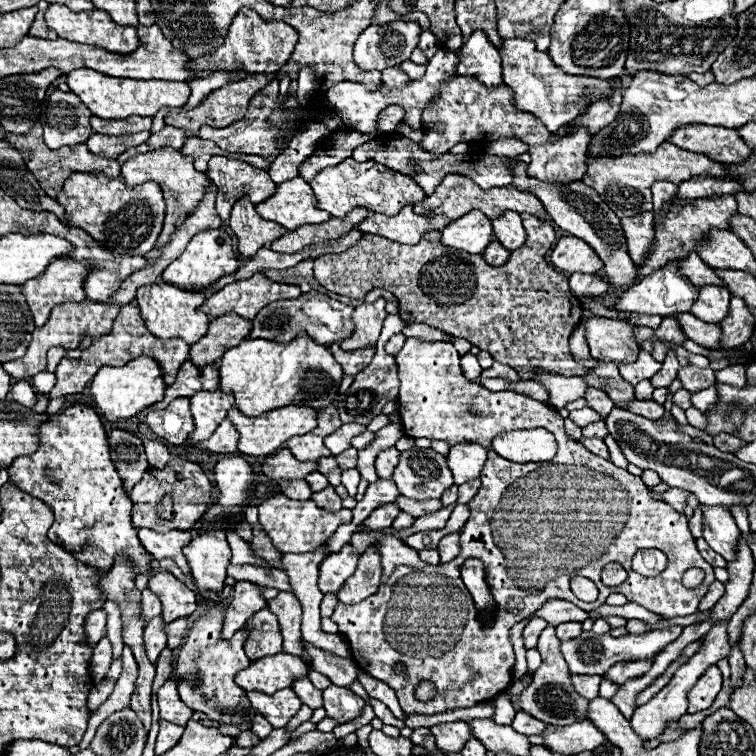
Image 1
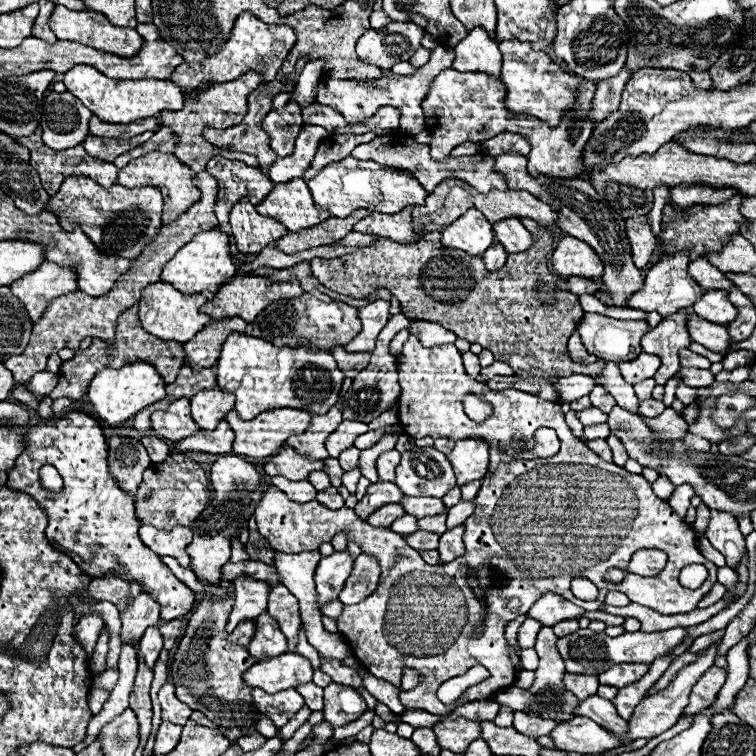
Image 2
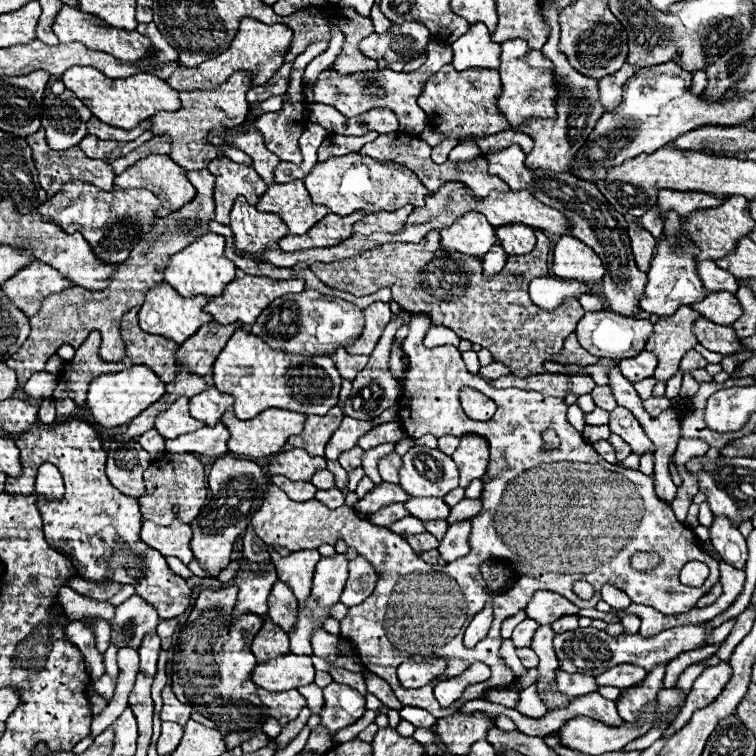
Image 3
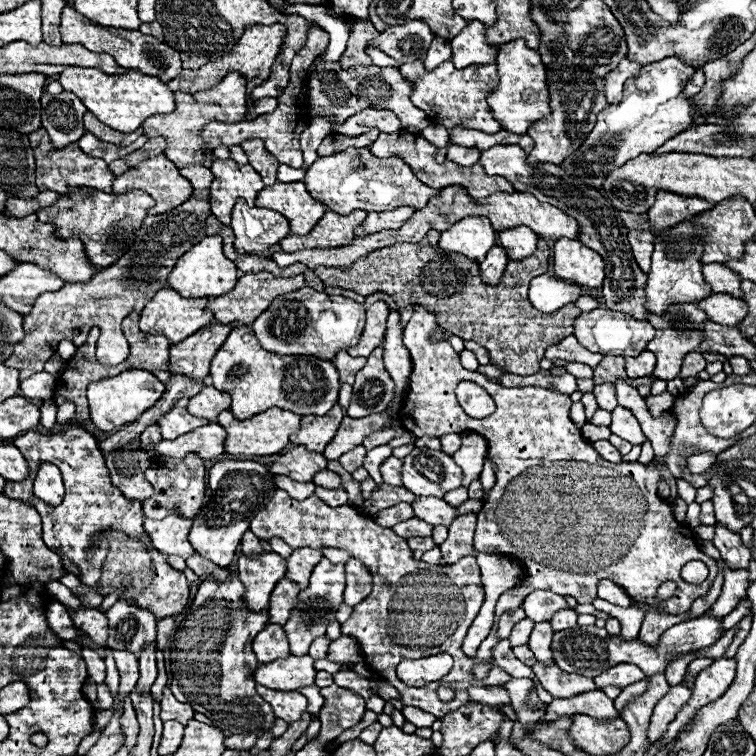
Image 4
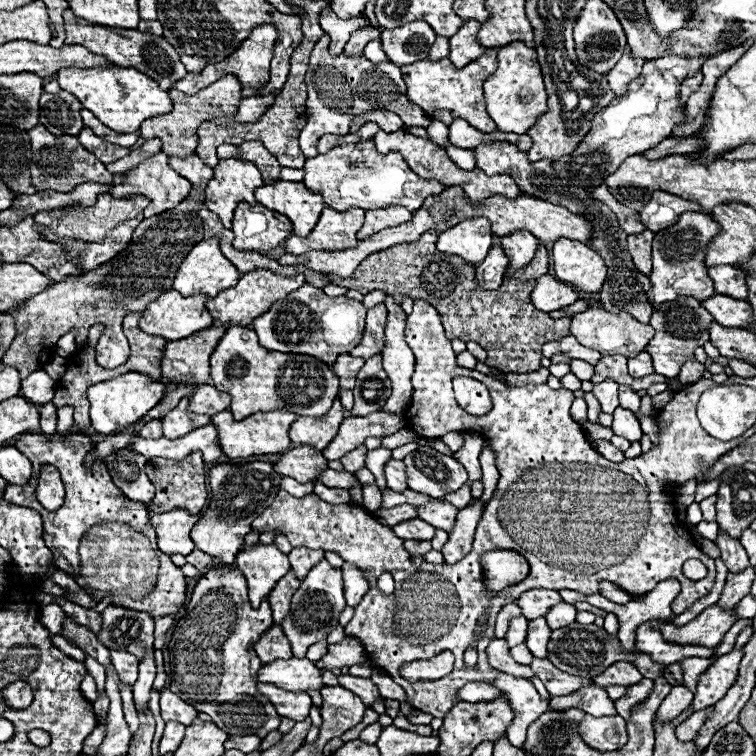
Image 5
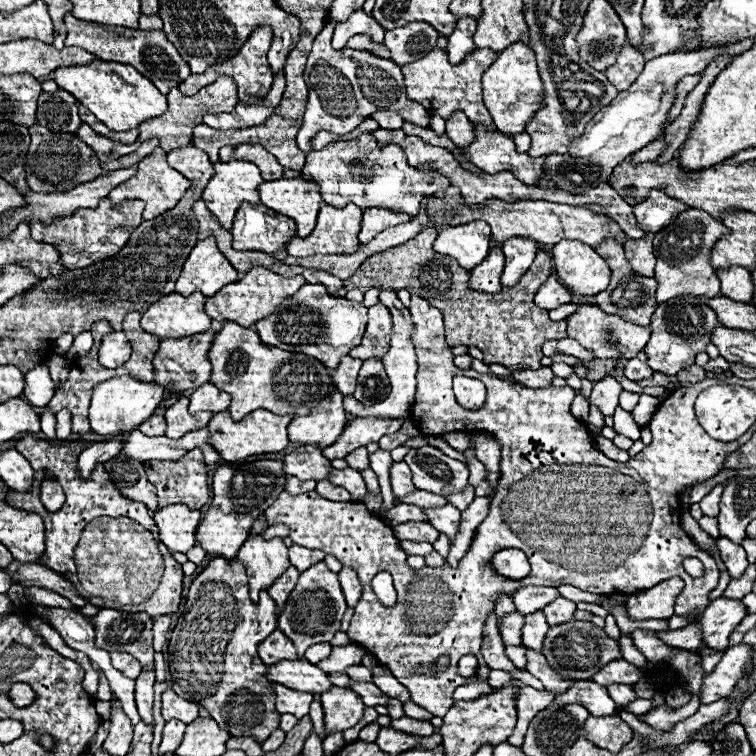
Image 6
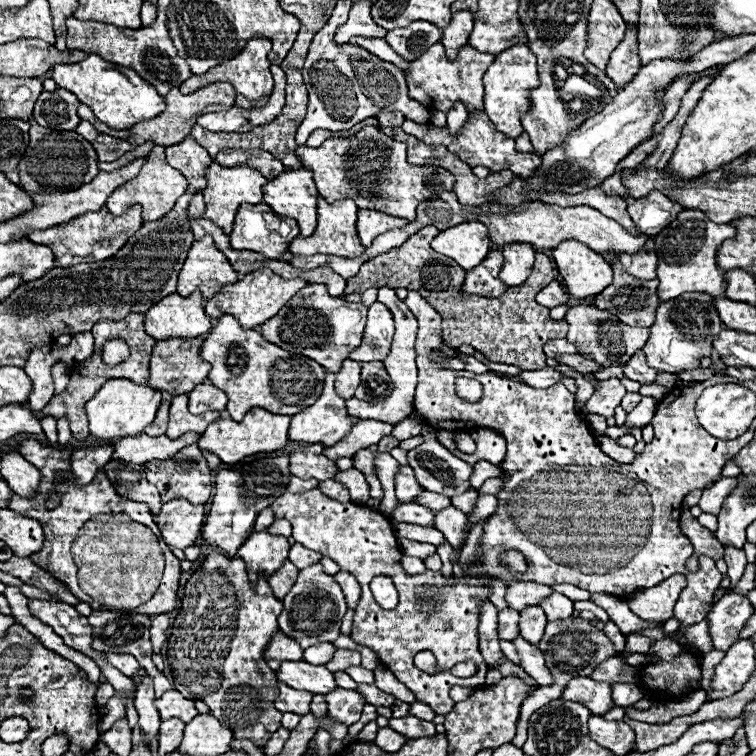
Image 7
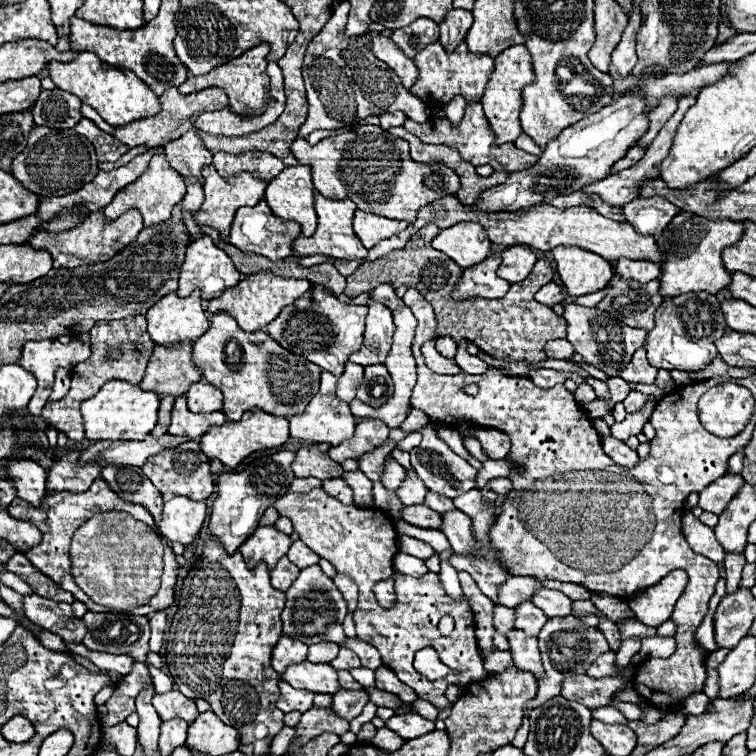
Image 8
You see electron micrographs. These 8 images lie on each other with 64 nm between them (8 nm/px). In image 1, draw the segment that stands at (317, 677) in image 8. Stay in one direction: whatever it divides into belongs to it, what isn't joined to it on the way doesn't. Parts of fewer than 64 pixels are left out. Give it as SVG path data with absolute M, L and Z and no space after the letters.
M276 654L266 656L252 662L248 668L236 674L236 682L246 690L258 690L264 694L272 694L276 690L292 686L292 682L306 678L310 672L308 664L300 656L292 654Z

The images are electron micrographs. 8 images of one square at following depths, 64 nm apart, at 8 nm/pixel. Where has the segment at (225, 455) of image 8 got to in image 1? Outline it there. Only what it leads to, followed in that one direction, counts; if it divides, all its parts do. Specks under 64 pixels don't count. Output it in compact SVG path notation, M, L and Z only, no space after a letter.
M284 406L284 408L264 412L256 418L248 418L248 416L242 416L236 408L232 408L228 412L228 420L234 424L234 428L240 434L238 452L248 454L248 456L268 456L276 452L288 438L296 434L306 434L308 430L312 430L312 426L316 426L316 414L318 414L316 410L306 408L306 406Z

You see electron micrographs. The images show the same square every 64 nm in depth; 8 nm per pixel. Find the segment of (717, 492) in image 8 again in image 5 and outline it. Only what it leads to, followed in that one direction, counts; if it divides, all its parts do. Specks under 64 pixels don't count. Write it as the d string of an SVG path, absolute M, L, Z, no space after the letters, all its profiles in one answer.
M716 494L710 496L710 498L706 498L706 500L702 500L700 508L704 512L704 520L708 520L708 522L716 520Z

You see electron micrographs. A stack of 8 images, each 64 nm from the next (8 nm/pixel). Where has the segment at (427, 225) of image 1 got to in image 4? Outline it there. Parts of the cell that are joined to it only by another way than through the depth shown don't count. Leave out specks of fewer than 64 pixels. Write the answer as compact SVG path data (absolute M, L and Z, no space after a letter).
M400 206L386 212L368 212L366 220L356 228L356 236L376 234L380 230L396 230L412 216L410 206Z

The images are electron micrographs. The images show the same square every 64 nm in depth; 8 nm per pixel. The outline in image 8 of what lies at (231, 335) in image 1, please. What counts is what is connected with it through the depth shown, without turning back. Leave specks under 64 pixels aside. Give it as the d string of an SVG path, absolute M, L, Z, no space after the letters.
M180 342L180 346L172 346L172 350L154 346L154 354L138 386L156 394L182 396L188 386L200 378L202 370L192 366L192 342Z

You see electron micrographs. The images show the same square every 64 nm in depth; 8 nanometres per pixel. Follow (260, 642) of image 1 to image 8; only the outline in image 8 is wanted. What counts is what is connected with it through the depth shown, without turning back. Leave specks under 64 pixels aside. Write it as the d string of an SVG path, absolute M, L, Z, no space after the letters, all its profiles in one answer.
M282 636L272 652L272 668L278 674L284 674L284 668L288 668L292 662L304 662L308 654L308 646L304 642L292 640L290 636Z

